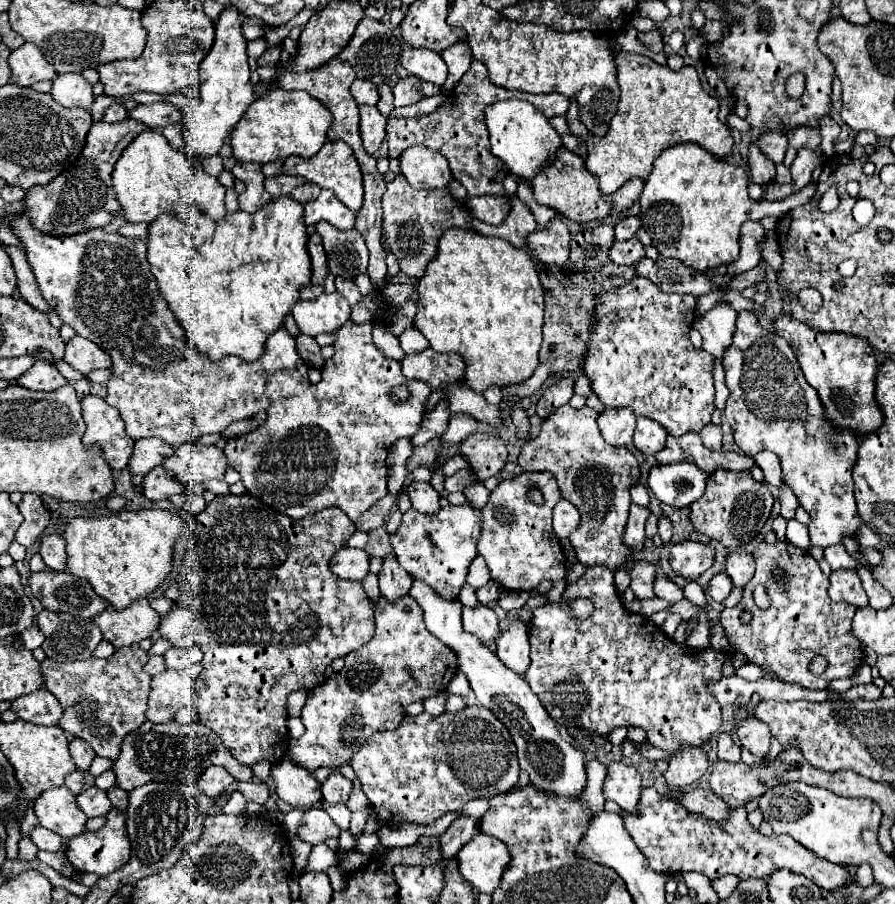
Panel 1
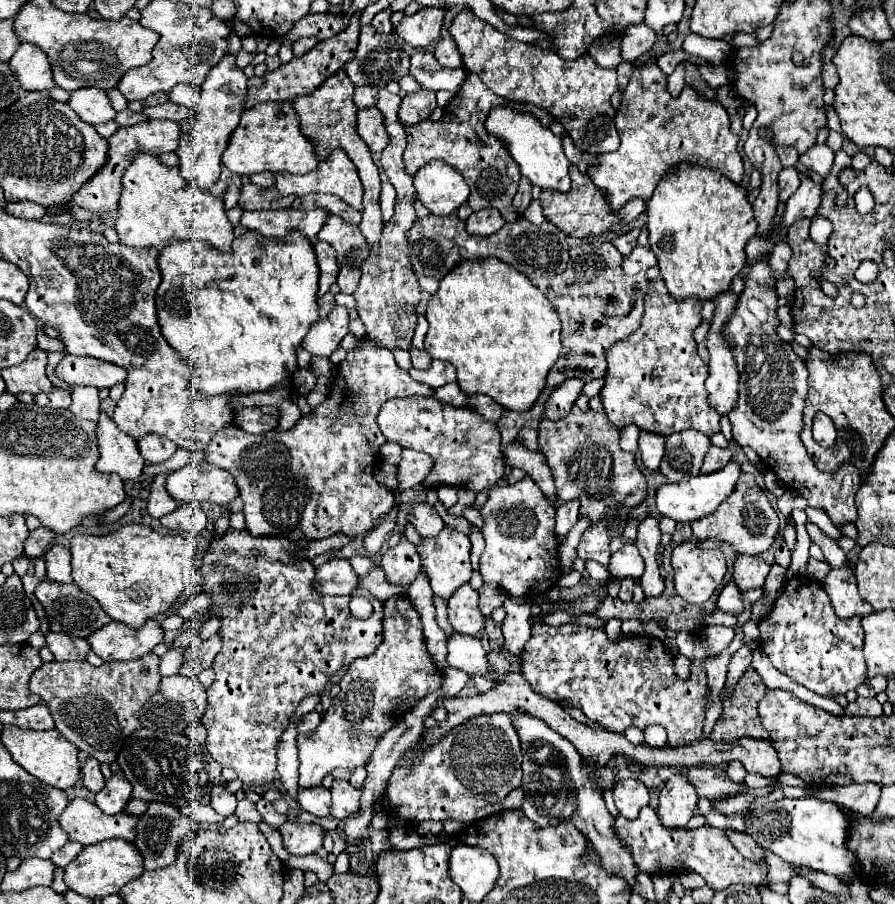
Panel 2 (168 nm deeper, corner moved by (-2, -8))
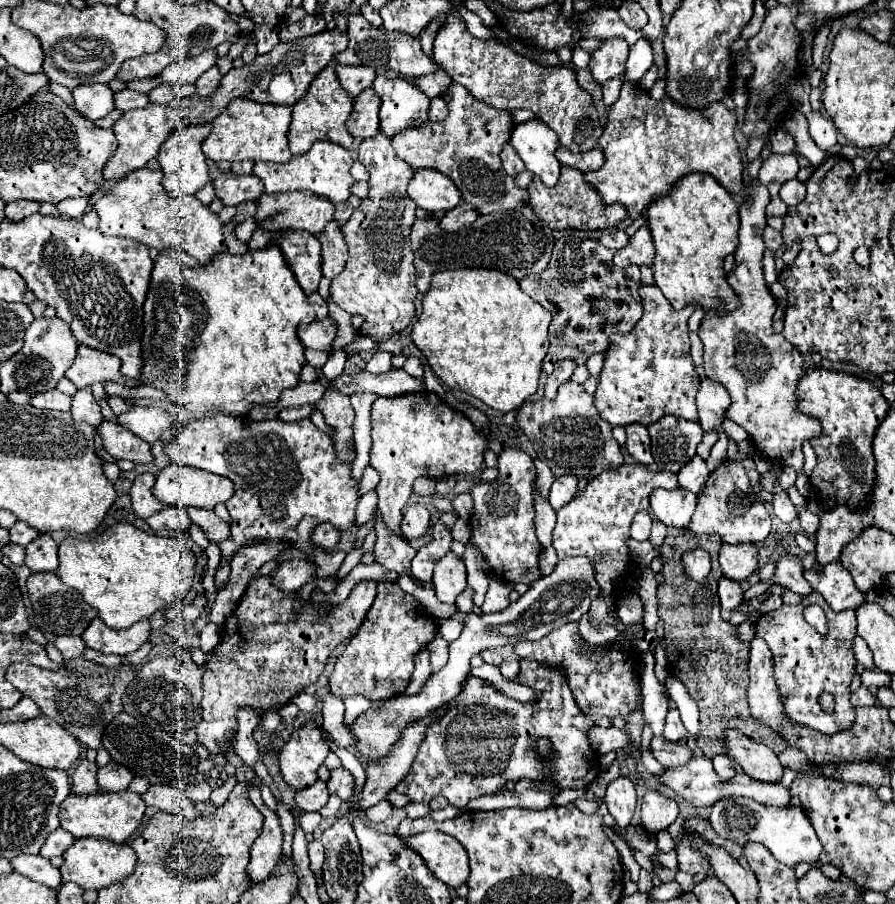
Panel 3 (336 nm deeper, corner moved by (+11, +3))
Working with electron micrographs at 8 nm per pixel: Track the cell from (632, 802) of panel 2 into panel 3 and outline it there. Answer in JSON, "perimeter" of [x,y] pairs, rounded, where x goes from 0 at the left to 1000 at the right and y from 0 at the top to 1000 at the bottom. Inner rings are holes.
{"perimeter":[[[689,858],[680,865],[676,876],[676,889],[689,914],[703,914],[709,898],[709,872],[703,858]]]}

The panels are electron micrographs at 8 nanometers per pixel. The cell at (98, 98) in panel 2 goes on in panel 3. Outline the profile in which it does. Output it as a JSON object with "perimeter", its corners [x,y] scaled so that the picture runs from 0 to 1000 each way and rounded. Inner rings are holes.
{"perimeter":[[[91,93],[79,100],[84,119],[99,133],[108,133],[120,128],[126,117],[126,102],[120,93]]]}

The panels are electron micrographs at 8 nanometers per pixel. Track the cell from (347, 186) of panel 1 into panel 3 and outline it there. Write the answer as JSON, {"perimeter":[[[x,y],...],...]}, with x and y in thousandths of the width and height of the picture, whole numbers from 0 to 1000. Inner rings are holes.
{"perimeter":[[[352,157],[345,168],[336,173],[327,173],[321,181],[307,181],[307,179],[285,179],[283,192],[292,197],[296,204],[298,215],[309,215],[309,212],[327,212],[327,210],[343,210],[356,217],[365,217],[372,226],[388,223],[392,217],[392,206],[394,206],[394,195],[392,195],[392,168],[381,164],[379,159],[372,157]]]}

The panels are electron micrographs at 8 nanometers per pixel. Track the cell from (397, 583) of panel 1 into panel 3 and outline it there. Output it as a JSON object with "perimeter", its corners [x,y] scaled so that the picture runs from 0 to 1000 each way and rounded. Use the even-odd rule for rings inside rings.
{"perimeter":[[[466,434],[446,440],[423,438],[415,451],[415,515],[421,518],[426,531],[421,535],[423,566],[428,569],[428,582],[448,591],[450,560],[459,549],[464,529],[499,529],[506,524],[533,527],[540,515],[542,487],[531,478],[526,465],[499,449],[484,434]]]}

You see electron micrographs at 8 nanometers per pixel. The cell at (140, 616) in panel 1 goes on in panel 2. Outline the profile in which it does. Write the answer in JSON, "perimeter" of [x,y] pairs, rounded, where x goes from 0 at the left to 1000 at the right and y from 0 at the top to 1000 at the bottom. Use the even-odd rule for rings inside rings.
{"perimeter":[[[168,685],[159,696],[145,696],[132,687],[105,698],[98,711],[107,725],[116,731],[143,731],[156,729],[168,722],[183,707],[183,696],[174,685]]]}

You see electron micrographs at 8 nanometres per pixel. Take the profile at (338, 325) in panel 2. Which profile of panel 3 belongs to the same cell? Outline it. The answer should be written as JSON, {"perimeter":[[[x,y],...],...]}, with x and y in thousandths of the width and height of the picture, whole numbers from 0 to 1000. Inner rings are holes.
{"perimeter":[[[365,350],[363,354],[352,354],[345,358],[336,358],[332,363],[332,372],[339,381],[339,385],[345,387],[370,387],[370,378],[374,374],[377,361],[372,356],[370,350]]]}

